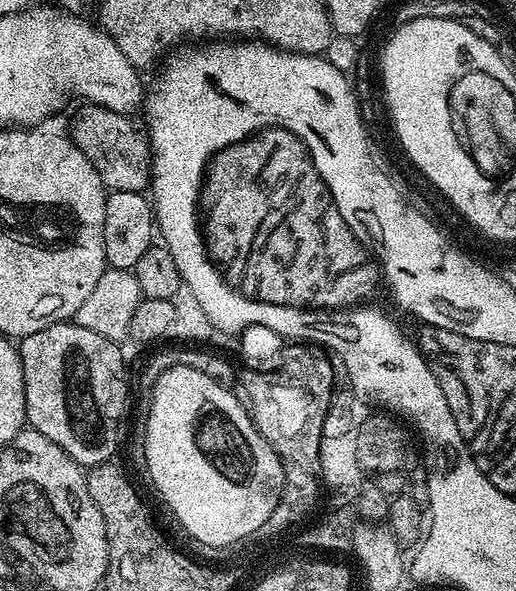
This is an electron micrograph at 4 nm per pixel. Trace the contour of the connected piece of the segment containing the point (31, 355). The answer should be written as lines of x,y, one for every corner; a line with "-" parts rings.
67,320
19,338
18,348
26,391
27,424
46,435
50,443
58,443
58,447
62,447
62,451
66,451
66,455
73,457
81,467
111,462
120,441
120,416
128,401
128,373
124,370
121,346

